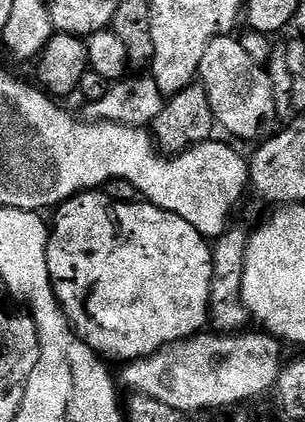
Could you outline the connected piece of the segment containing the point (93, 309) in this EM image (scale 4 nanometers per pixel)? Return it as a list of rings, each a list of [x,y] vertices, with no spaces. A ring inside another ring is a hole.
[[[100,190],[83,191],[74,199],[56,208],[57,224],[51,227],[49,244],[47,245],[47,269],[53,282],[53,292],[60,301],[61,307],[77,336],[98,355],[106,360],[118,359],[118,364],[124,365],[132,359],[142,359],[153,355],[159,349],[170,347],[172,343],[178,343],[191,336],[204,332],[209,323],[209,294],[211,293],[211,269],[213,268],[213,249],[210,240],[200,235],[196,229],[183,217],[179,217],[170,211],[164,211],[148,201],[134,201],[132,203],[110,202],[108,196]]]

